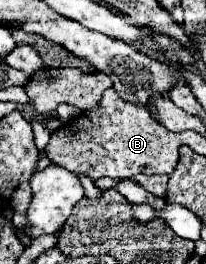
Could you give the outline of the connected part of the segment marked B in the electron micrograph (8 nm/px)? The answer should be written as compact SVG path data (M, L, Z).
M110 87L104 91L98 107L82 111L80 117L52 133L46 153L52 163L76 173L86 173L92 179L126 179L136 173L172 173L178 165L180 145L186 145L184 133L168 131L152 119L146 107L124 101L116 89Z

